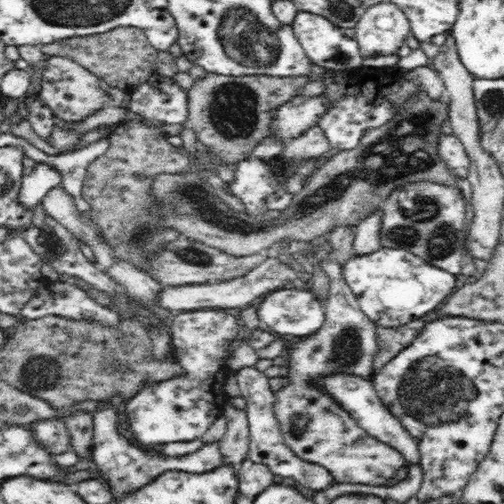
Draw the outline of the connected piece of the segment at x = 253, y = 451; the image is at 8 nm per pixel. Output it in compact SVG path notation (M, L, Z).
M244 367L235 372L238 386L240 388L240 396L246 400L245 413L249 422L249 451L247 458L252 462L266 464L273 474L283 476L283 478L294 479L298 488L307 493L330 488L332 484L336 484L332 473L323 466L303 461L294 454L290 447L286 446L278 419L274 414L275 394L269 386L269 378L264 372L258 371L256 367Z

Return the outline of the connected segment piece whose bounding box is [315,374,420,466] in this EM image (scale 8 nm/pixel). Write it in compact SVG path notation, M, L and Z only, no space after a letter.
M326 375L320 379L315 379L315 386L320 391L336 399L344 410L348 411L352 418L370 435L381 443L395 448L400 455L405 458L407 466L414 466L420 462L420 451L414 437L402 426L402 423L384 406L384 403L377 396L376 389L372 385L370 378L354 377L352 375Z

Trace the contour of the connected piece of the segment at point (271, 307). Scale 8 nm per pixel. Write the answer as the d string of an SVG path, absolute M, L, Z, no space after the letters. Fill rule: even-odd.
M278 288L267 293L257 303L257 314L262 325L272 329L272 332L286 337L303 338L314 334L325 320L323 302L309 289Z

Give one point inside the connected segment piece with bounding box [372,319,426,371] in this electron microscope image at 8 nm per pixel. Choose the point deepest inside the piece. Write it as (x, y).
(391, 341)

